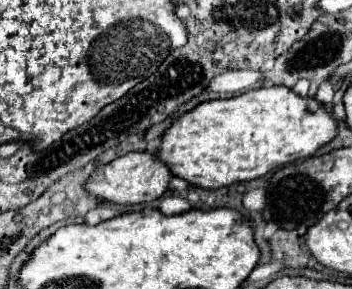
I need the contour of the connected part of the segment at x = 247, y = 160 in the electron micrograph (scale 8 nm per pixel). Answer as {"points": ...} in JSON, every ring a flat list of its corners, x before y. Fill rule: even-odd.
{"points":[[260,87,254,91,246,91,238,97,230,99,214,99,196,105,186,111,162,135,162,145,156,151,156,157,170,169,172,175,188,181,190,185,202,189,220,189,240,181,258,179,282,165,288,165,298,159,312,157,318,147,326,145,336,137,336,121,328,115,322,105,314,99,304,99,292,93,286,87]]}

